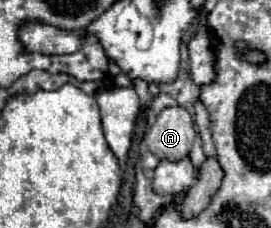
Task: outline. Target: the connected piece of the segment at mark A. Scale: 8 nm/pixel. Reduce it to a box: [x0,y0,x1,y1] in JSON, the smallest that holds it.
[144,107,196,161]

